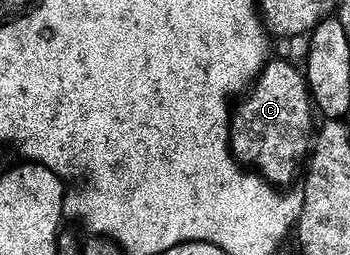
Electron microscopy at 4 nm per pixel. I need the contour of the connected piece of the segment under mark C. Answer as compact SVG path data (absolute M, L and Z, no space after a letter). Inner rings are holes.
M270 60L231 113L229 147L238 165L274 187L289 185L296 177L298 180L315 136L313 113L315 117L315 106L309 96L309 82L305 80L304 72L285 61Z

